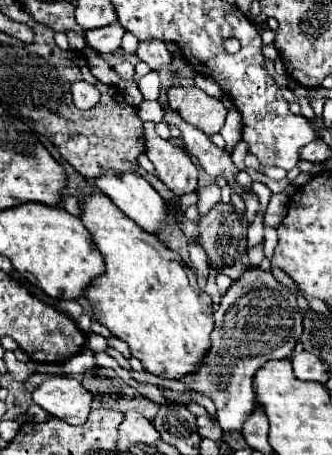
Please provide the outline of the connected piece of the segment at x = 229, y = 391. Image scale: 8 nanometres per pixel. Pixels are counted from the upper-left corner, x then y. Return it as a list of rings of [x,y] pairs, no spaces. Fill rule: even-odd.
[[[247,266],[223,294],[219,310],[213,314],[215,330],[211,334],[213,346],[207,356],[207,366],[195,378],[181,382],[205,396],[217,406],[217,422],[223,430],[241,430],[243,422],[253,412],[255,404],[255,374],[269,360],[291,358],[295,344],[303,332],[303,316],[297,296],[279,284],[271,270]]]

